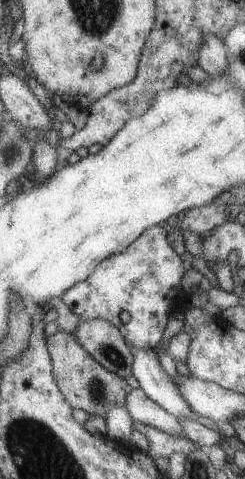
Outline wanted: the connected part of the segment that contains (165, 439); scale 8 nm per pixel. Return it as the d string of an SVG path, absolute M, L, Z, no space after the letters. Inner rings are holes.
M132 422L131 428L147 438L150 446L150 458L168 458L173 452L187 454L198 449L196 444L191 442L191 440L187 440L183 435L173 438L169 434L163 434L163 432L137 422Z

